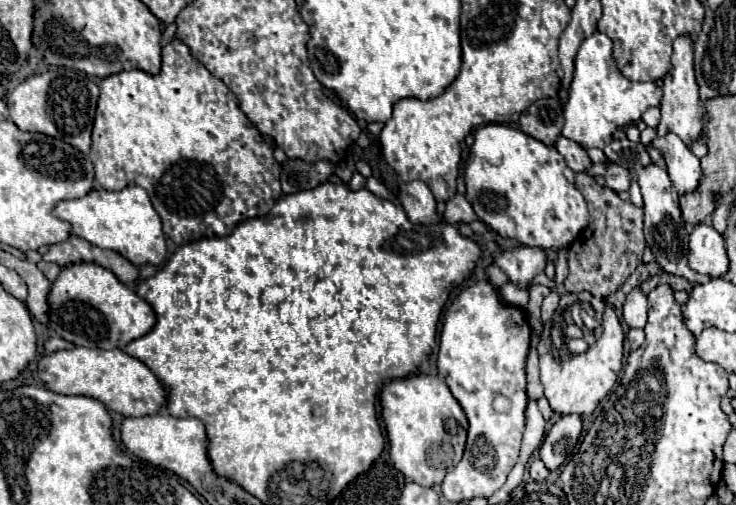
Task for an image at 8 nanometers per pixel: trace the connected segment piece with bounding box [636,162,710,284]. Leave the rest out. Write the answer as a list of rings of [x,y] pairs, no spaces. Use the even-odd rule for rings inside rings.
[[[650,162],[646,168],[642,168],[642,172],[638,172],[636,182],[640,184],[640,190],[642,190],[642,196],[644,196],[644,212],[646,212],[646,218],[644,218],[644,234],[646,234],[646,242],[652,248],[652,252],[654,252],[656,262],[660,264],[660,268],[664,272],[668,272],[668,274],[684,276],[692,284],[708,282],[710,276],[702,276],[702,274],[694,272],[688,266],[688,260],[686,260],[688,240],[684,236],[680,238],[680,234],[678,234],[680,226],[684,228],[684,222],[682,222],[682,214],[680,214],[680,208],[678,208],[678,194],[674,192],[674,186],[670,184],[668,172],[664,168],[656,166],[654,162]]]

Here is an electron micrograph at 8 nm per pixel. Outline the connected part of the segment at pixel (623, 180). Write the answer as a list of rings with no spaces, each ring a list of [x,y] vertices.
[[[608,164],[604,180],[614,192],[624,192],[630,188],[630,172],[626,172],[620,164]]]

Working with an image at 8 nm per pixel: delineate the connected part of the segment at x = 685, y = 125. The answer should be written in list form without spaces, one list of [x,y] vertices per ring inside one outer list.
[[[678,36],[674,40],[674,52],[670,58],[670,72],[666,72],[664,76],[664,98],[660,102],[660,110],[662,110],[662,118],[658,124],[658,134],[666,134],[666,132],[674,132],[678,134],[686,144],[690,144],[692,140],[698,140],[698,136],[702,134],[704,128],[704,110],[700,106],[700,98],[698,98],[698,84],[694,78],[694,46],[690,36]]]

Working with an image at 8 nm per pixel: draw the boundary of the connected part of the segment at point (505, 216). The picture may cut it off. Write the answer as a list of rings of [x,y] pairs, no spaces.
[[[486,124],[476,130],[476,138],[470,148],[464,174],[466,198],[484,224],[492,226],[502,238],[510,238],[526,246],[540,246],[546,250],[560,250],[562,246],[570,244],[588,224],[586,202],[576,188],[574,178],[576,172],[566,164],[566,160],[556,148],[548,148],[546,144],[524,134],[522,130],[506,124]]]

